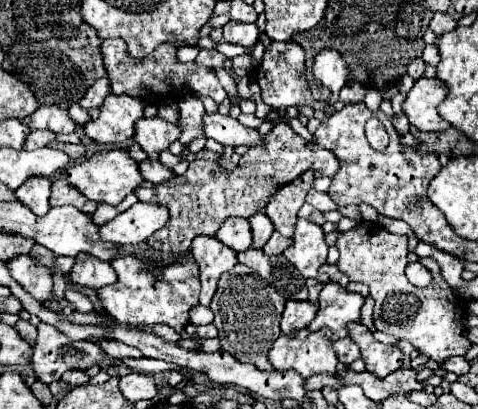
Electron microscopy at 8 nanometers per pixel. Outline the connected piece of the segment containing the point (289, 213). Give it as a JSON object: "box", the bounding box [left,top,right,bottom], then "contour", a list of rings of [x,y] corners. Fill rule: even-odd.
{"box":[266,170,314,238],"contour":[[[306,170],[302,176],[298,176],[298,180],[284,184],[282,188],[278,188],[272,194],[272,198],[266,206],[266,214],[282,236],[286,236],[286,238],[294,236],[296,214],[298,214],[300,206],[304,204],[304,198],[306,198],[308,190],[312,188],[312,182],[314,182],[314,174],[312,174],[312,170]]]}

